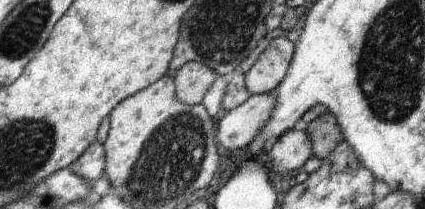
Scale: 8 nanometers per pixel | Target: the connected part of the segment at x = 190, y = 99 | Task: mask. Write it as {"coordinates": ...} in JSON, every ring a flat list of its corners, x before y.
{"coordinates":[[189,62,173,75,180,100,192,106,203,101,218,76,208,65,199,62]]}

